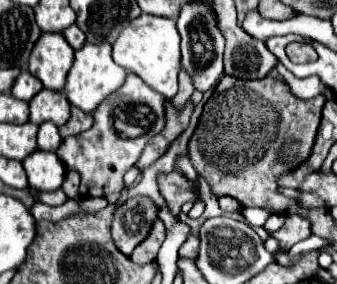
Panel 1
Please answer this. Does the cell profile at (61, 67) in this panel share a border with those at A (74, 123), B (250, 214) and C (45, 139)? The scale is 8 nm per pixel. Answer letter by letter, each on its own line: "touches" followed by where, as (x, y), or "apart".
A: apart
B: apart
C: apart

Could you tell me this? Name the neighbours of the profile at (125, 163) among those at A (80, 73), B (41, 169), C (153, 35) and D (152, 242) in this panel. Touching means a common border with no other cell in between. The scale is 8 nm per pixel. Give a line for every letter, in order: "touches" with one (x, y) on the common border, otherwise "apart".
A: touches (110, 93)
B: touches (61, 161)
C: touches (147, 84)
D: apart

